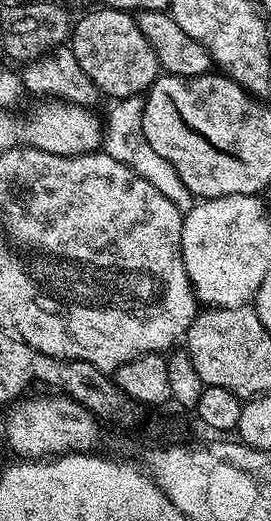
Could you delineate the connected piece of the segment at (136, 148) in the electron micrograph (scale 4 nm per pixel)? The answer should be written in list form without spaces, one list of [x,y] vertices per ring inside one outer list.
[[[143,95],[139,96],[128,96],[126,99],[120,99],[115,101],[112,105],[110,110],[110,114],[106,116],[105,121],[105,136],[104,136],[104,143],[102,145],[102,150],[107,153],[108,156],[112,158],[116,158],[118,161],[122,162],[124,165],[130,166],[138,175],[142,178],[146,178],[148,182],[152,186],[157,186],[158,190],[162,192],[166,196],[166,198],[170,198],[171,201],[174,202],[176,206],[180,209],[181,212],[188,211],[193,207],[196,203],[195,199],[192,195],[192,192],[183,182],[182,178],[178,175],[178,170],[174,169],[174,166],[163,158],[160,154],[157,154],[154,151],[150,142],[146,138],[145,130],[142,128],[142,116],[145,114],[145,100]]]

